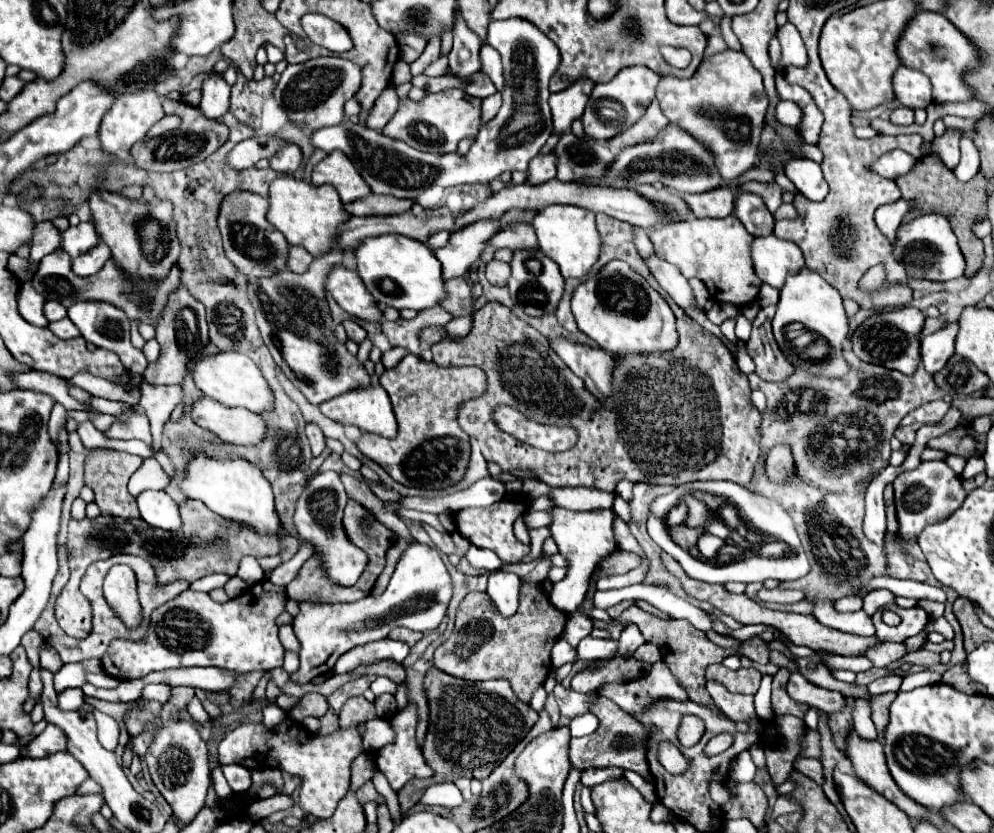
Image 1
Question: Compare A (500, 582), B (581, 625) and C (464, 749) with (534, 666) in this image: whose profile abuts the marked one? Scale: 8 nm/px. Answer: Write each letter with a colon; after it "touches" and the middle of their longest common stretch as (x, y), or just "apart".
A: touches (499, 611)
B: touches (564, 626)
C: touches (509, 684)

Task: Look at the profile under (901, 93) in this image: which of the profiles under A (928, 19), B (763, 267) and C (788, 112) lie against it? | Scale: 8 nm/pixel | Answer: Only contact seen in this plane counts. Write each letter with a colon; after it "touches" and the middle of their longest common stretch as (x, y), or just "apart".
A: touches (923, 74)
B: apart
C: apart

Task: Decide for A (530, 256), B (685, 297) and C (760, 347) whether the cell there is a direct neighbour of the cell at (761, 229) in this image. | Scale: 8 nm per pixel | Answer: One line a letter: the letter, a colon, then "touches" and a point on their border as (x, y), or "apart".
A: apart
B: apart
C: apart

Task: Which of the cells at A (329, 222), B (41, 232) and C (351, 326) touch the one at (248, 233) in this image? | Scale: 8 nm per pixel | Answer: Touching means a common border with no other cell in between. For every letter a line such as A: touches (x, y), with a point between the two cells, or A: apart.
A: touches (272, 224)
B: apart
C: apart

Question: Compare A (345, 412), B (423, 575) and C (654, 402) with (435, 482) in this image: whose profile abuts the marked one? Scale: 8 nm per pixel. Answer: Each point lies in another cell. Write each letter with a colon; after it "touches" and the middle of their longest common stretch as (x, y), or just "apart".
A: touches (393, 414)
B: apart
C: touches (467, 399)

